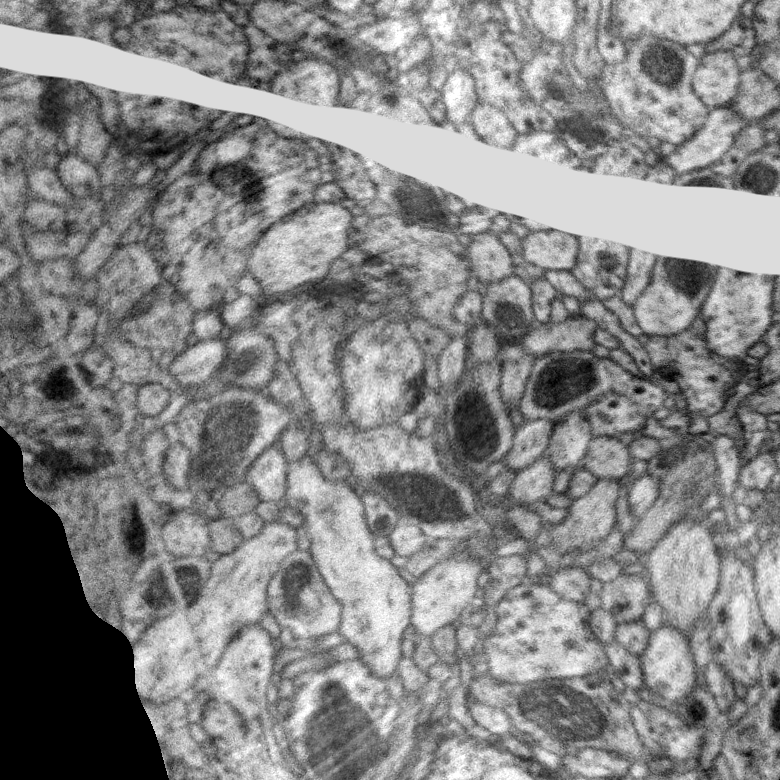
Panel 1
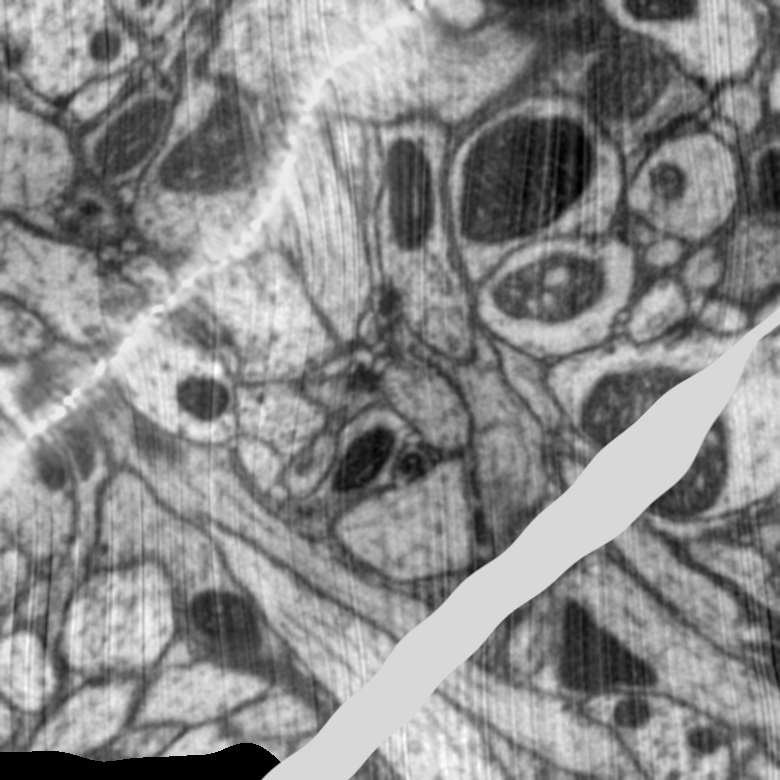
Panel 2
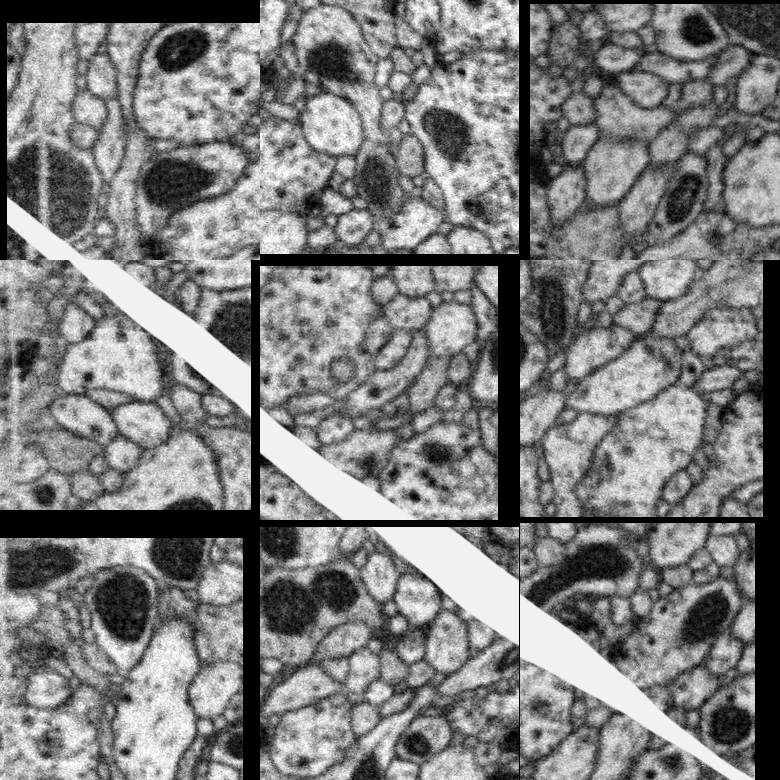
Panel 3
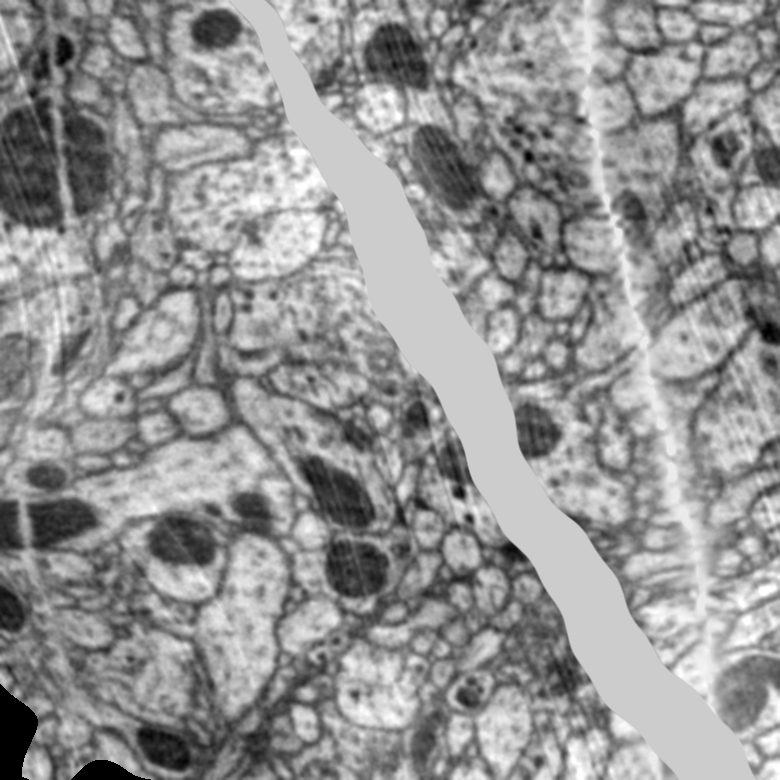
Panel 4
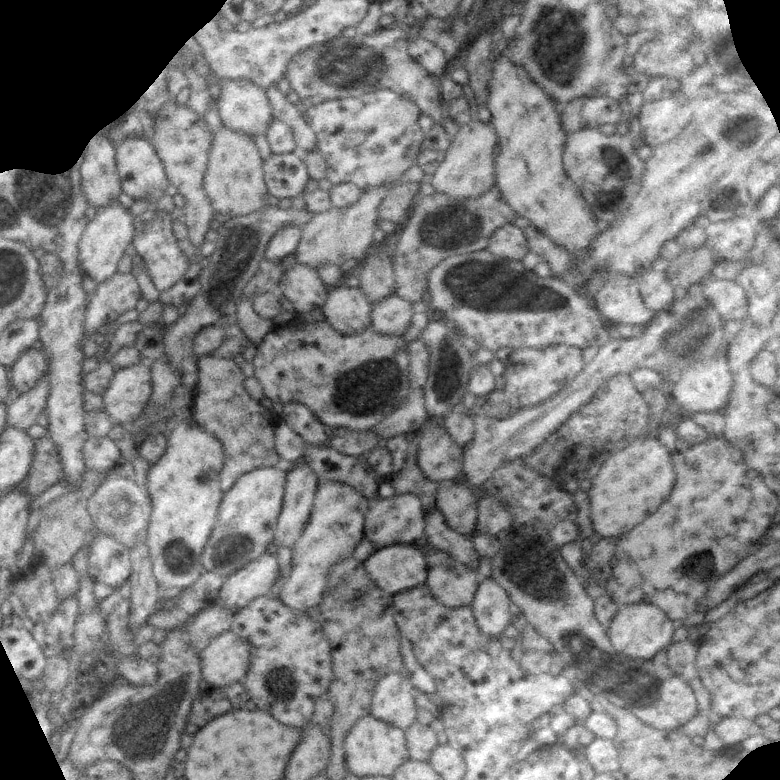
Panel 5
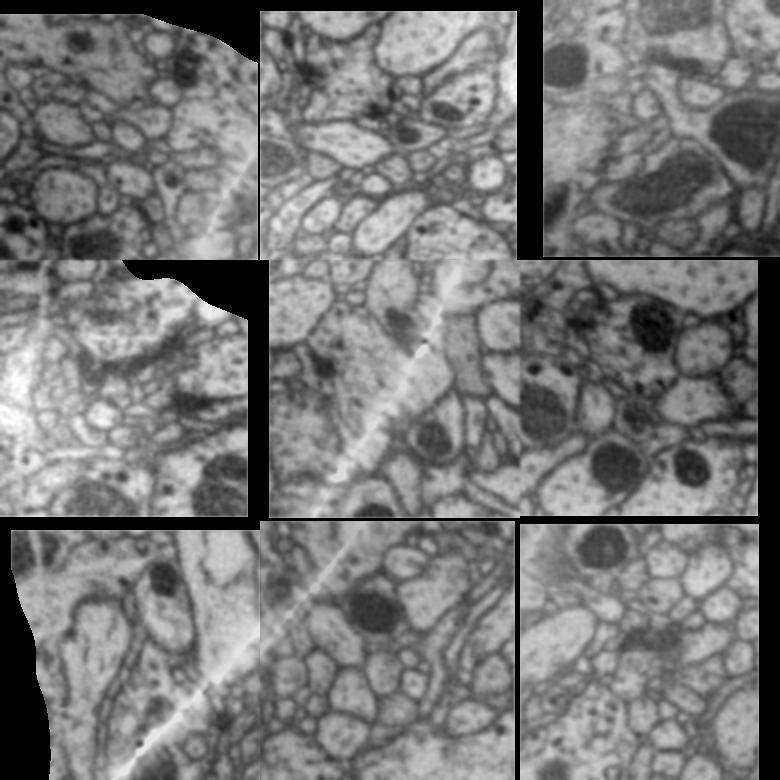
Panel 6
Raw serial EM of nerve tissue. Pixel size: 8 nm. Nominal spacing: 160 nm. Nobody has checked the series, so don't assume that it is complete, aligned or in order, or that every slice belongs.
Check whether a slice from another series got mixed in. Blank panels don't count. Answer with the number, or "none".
2

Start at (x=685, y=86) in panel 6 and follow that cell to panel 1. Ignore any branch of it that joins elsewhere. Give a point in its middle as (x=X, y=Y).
(x=201, y=364)

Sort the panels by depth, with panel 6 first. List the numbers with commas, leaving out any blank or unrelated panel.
6, 1, 5, 4, 3

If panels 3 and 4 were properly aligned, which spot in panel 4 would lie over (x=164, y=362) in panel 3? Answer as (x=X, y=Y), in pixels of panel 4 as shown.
(x=210, y=334)

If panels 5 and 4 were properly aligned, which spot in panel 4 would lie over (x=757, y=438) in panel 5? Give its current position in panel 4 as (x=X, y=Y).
(x=157, y=240)

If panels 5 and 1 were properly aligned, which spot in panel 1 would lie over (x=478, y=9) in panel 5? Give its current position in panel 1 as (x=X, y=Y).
(x=424, y=754)

